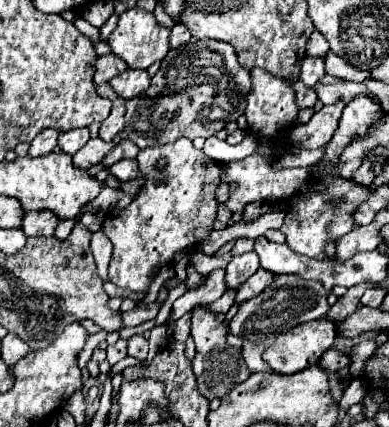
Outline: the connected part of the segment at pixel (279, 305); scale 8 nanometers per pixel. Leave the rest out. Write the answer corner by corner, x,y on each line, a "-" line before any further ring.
280,274
274,276
274,282
270,286
266,286
266,290
262,290
262,294
258,294
256,298
244,302
236,316
230,320
230,334
238,336
244,346
242,346
242,356
246,366
252,372
270,372
268,364
262,360
262,350
266,348
266,340
276,338
278,334
304,324
308,320
318,320
328,312
328,292
324,290
324,286
318,280
304,280
298,278
298,274

